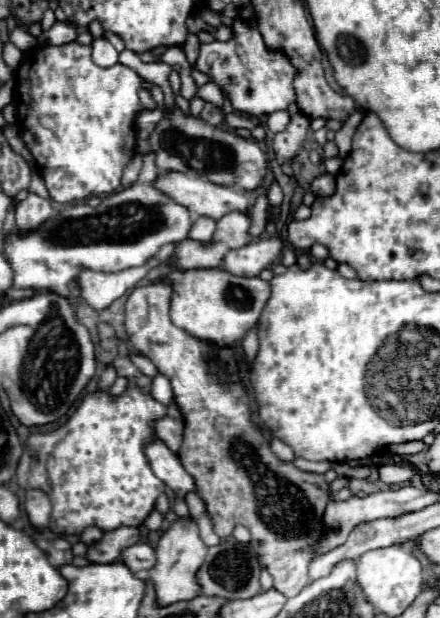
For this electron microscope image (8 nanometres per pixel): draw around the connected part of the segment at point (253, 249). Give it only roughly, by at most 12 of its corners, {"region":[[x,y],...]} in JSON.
{"region":[[261,237],[225,255],[221,269],[257,277],[279,259],[281,241]]}

